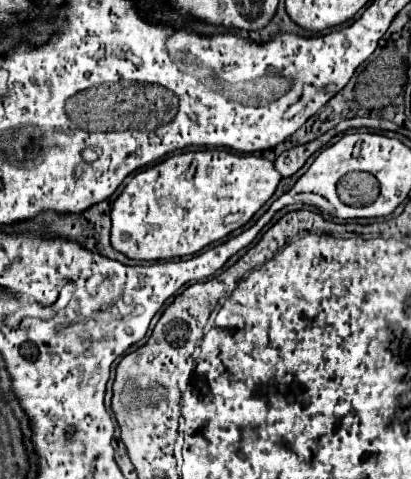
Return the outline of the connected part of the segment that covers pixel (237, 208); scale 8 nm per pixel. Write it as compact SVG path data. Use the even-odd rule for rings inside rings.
M199 150L169 156L137 172L111 208L111 246L131 260L193 256L245 226L275 194L281 174L261 156Z

